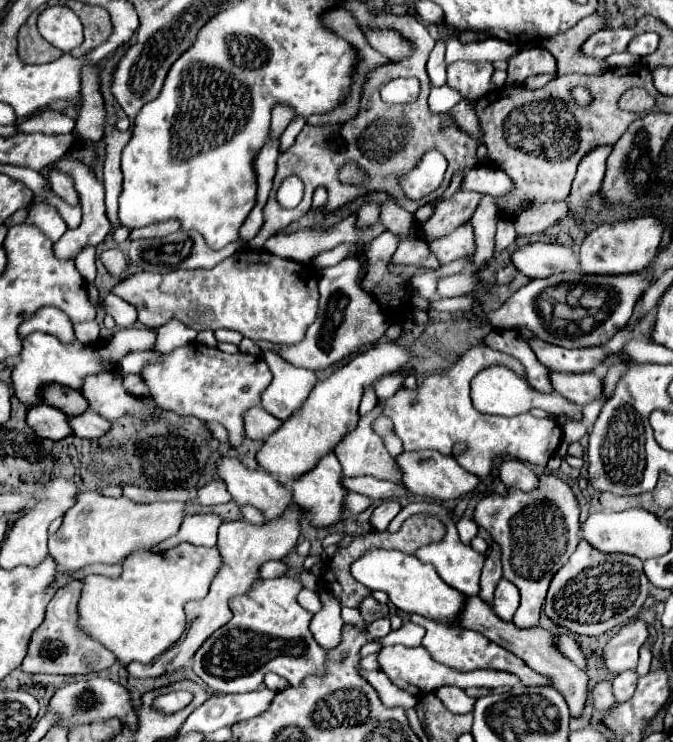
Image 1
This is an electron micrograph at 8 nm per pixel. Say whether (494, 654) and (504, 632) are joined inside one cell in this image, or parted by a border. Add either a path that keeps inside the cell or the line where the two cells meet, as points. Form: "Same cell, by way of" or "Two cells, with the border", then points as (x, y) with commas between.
Two cells, with the border (459, 627), (482, 633), (487, 639), (493, 640), (507, 651), (518, 655), (535, 671), (542, 672), (545, 675)

